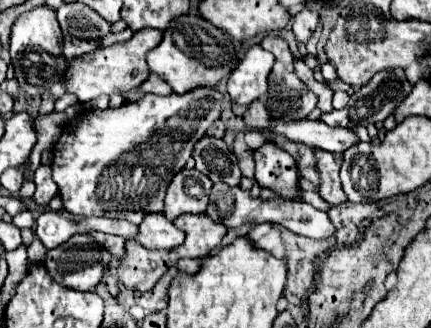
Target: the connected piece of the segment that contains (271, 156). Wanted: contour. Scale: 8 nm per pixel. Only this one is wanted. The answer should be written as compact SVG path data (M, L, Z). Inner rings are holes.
M264 142L258 150L254 150L256 172L254 178L260 186L272 188L280 194L280 198L298 198L298 168L294 158L278 148L274 142Z

